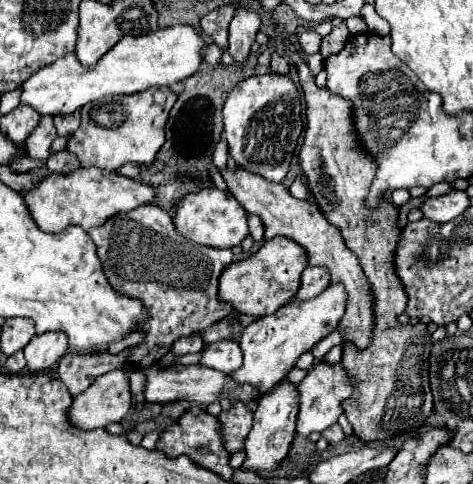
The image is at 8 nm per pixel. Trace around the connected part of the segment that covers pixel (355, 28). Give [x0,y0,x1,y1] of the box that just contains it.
[346,16,368,34]

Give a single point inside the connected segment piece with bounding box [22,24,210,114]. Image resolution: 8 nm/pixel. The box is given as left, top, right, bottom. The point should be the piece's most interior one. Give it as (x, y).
(169, 55)

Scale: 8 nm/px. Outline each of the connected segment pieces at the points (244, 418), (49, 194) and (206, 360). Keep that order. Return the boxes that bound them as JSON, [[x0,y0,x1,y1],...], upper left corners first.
[[218,402,254,456],[24,168,154,232],[202,340,242,374]]

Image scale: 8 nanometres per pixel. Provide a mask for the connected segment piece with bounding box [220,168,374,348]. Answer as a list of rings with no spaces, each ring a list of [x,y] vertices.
[[[224,168],[222,178],[228,184],[228,190],[232,192],[232,196],[250,212],[256,214],[262,224],[264,224],[264,236],[286,236],[294,242],[298,242],[300,246],[306,248],[308,256],[310,256],[310,266],[326,266],[330,268],[332,274],[332,284],[340,282],[346,286],[348,292],[348,304],[346,304],[346,314],[340,320],[340,328],[344,334],[344,340],[354,342],[358,348],[366,348],[370,344],[372,338],[372,326],[374,326],[374,314],[372,314],[372,290],[368,286],[368,280],[364,278],[364,272],[360,270],[360,264],[356,262],[356,254],[352,250],[348,250],[344,238],[340,238],[340,230],[336,230],[336,226],[328,224],[318,206],[310,200],[298,200],[294,198],[288,188],[284,184],[274,184],[268,182],[264,178],[260,178],[258,174],[252,174],[244,168],[238,170],[230,170]]]

